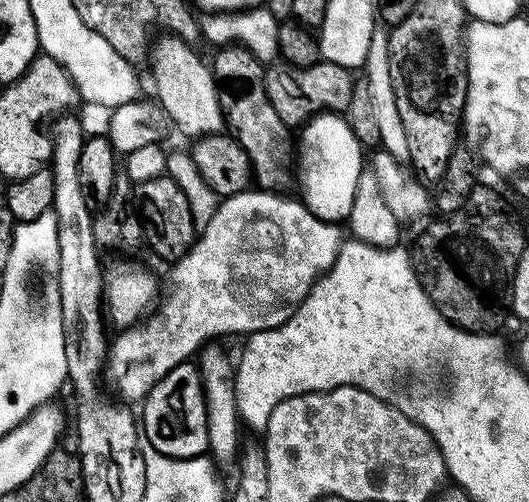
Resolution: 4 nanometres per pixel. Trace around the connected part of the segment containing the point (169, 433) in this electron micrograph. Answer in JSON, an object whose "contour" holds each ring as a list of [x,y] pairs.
{"contour":[[[191,362],[179,363],[143,400],[142,435],[151,450],[169,459],[195,459],[209,450],[208,406],[204,400],[204,380]]]}

